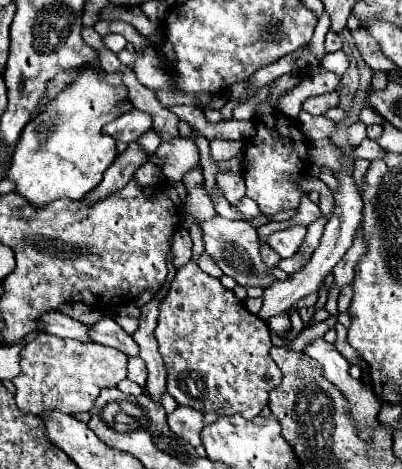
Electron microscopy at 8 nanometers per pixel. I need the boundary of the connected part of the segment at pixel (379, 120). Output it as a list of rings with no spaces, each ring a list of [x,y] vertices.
[[[365,107],[361,110],[359,114],[359,121],[363,122],[367,126],[370,124],[383,125],[385,122],[385,120],[377,112],[373,111],[373,109],[369,107]]]

